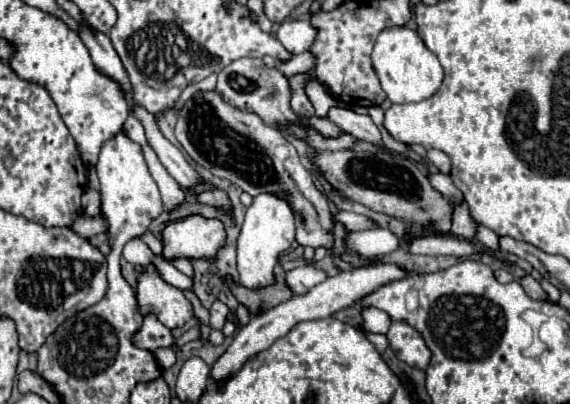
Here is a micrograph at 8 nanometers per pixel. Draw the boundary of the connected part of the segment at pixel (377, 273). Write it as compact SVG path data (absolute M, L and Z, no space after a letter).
M379 264L379 266L365 266L365 268L357 268L355 272L339 272L337 276L333 278L327 278L325 282L321 282L319 286L311 288L307 294L303 296L295 296L259 316L253 316L245 326L239 328L239 332L235 334L233 342L227 346L227 350L213 362L211 366L211 380L217 382L217 384L225 384L231 376L235 376L243 364L259 354L261 350L267 350L275 340L283 338L289 334L289 330L299 324L299 322L305 322L305 320L319 320L319 318L327 318L327 316L333 316L337 310L341 308L347 308L347 306L353 306L355 302L359 302L363 296L371 294L375 288L387 284L387 282L393 282L393 280L401 280L405 278L407 274L395 266L395 264Z

